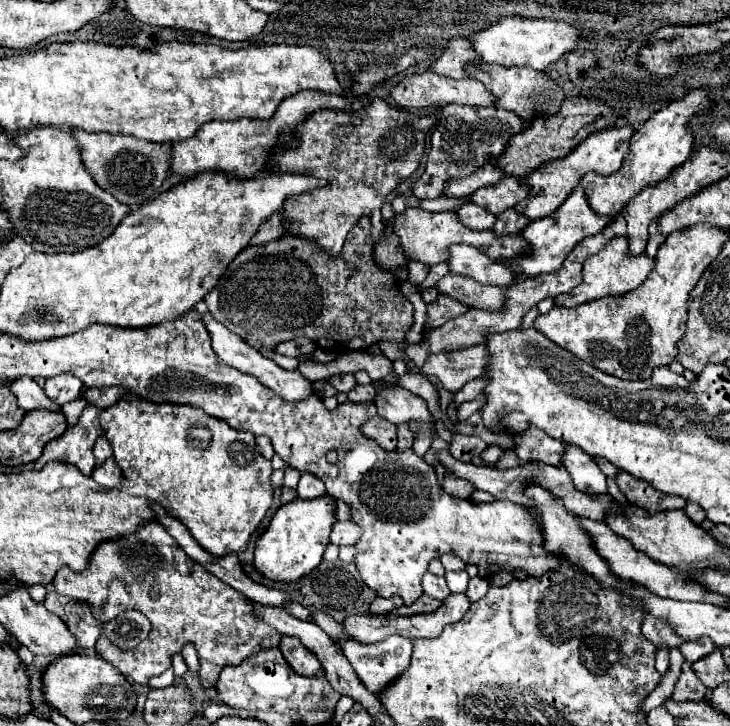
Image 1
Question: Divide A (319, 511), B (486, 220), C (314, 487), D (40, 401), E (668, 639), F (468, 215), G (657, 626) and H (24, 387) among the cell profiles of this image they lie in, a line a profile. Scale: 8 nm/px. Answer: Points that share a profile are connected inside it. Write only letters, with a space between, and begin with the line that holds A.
A
B F
C
D H
E G

